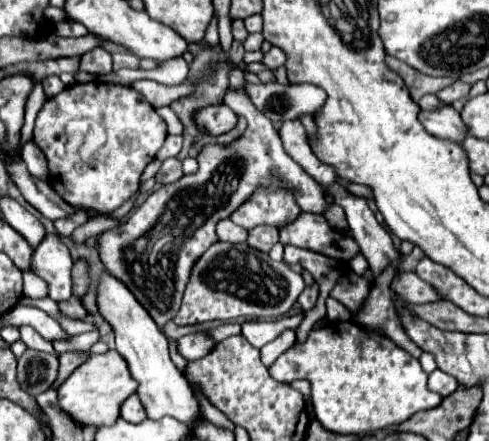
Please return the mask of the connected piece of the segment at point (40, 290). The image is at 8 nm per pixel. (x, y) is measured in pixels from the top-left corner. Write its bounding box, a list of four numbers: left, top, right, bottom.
[23,272,47,298]

